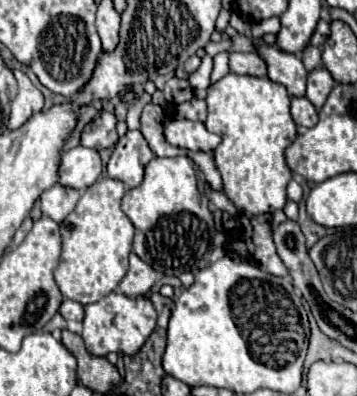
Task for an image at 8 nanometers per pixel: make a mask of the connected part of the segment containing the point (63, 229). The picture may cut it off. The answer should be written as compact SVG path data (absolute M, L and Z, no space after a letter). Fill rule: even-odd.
M100 178L82 196L76 208L66 216L60 226L62 256L54 270L54 278L64 298L92 304L114 292L128 270L128 254L132 250L134 226L122 212L120 202L126 194L126 186L114 178Z

